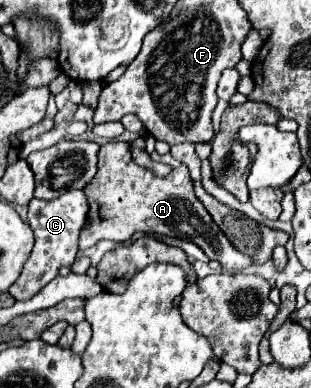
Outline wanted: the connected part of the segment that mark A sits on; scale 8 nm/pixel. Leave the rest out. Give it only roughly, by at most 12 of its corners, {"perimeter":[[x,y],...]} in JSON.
{"perimeter":[[130,145],[98,151],[80,249],[136,231],[252,263],[196,199],[188,167],[156,177]]}

